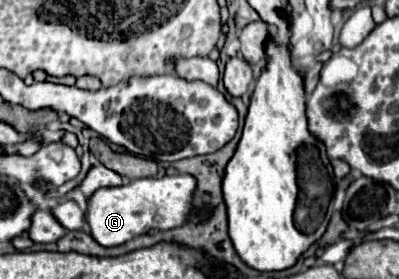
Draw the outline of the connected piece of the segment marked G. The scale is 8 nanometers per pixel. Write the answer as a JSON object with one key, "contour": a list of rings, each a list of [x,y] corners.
{"contour":[[[164,175],[160,179],[158,177],[134,179],[120,187],[98,189],[88,199],[86,221],[90,225],[90,233],[100,245],[114,247],[134,239],[136,235],[144,235],[158,225],[160,231],[182,227],[194,209],[192,207],[194,191],[196,191],[196,177],[192,175]]]}

